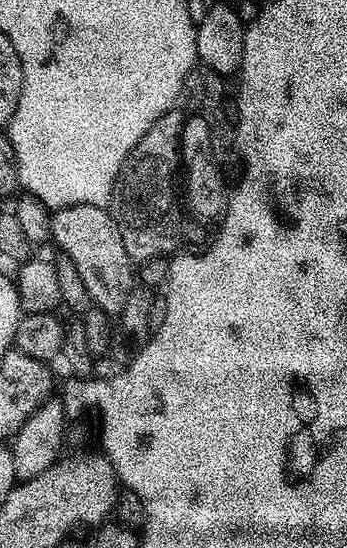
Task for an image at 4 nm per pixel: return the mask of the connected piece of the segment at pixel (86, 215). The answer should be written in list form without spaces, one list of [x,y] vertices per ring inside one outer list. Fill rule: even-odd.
[[[77,204],[57,209],[50,217],[50,234],[53,243],[62,247],[62,252],[70,256],[86,292],[91,296],[93,307],[107,314],[121,314],[128,302],[130,293],[136,284],[136,268],[130,259],[128,250],[124,250],[124,238],[120,238],[120,230],[116,226],[113,215],[103,206]]]

